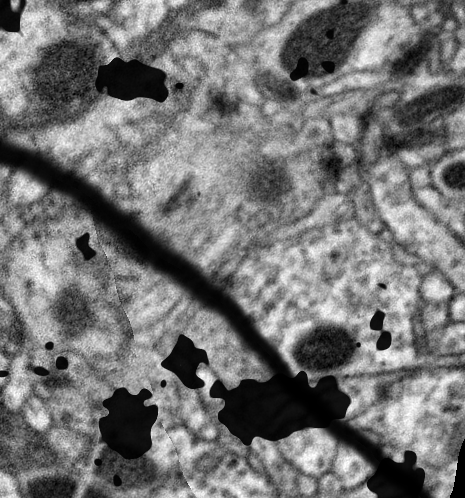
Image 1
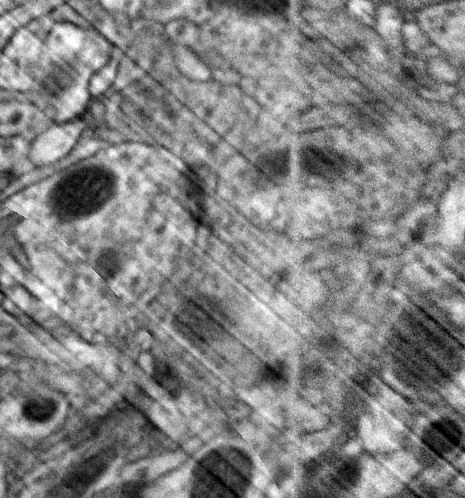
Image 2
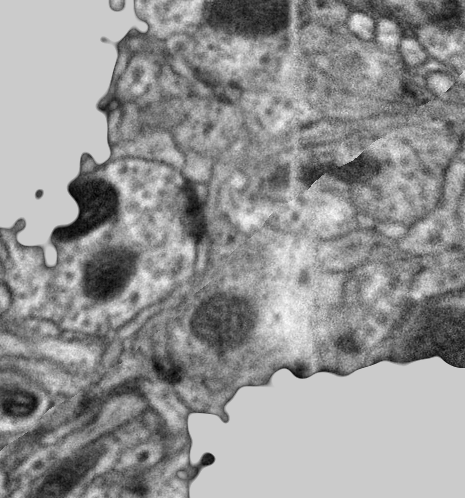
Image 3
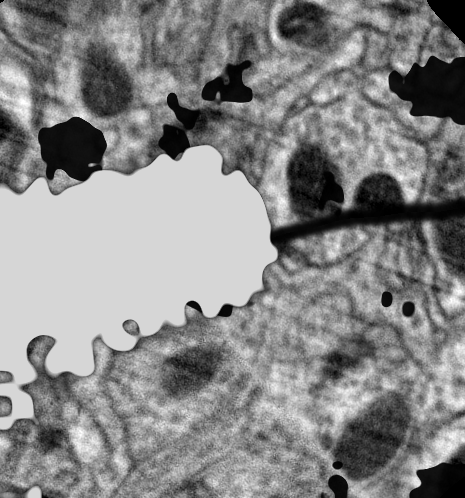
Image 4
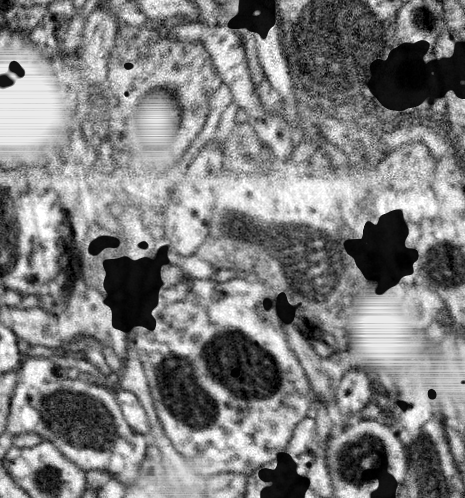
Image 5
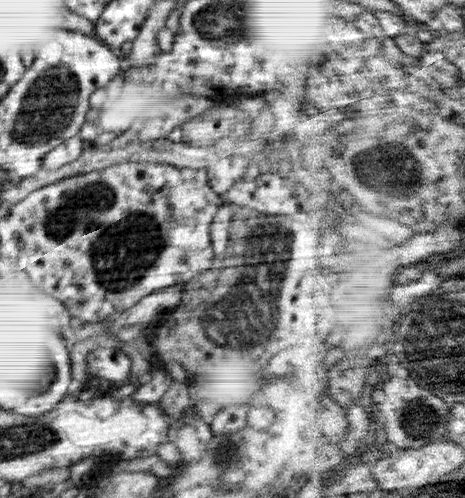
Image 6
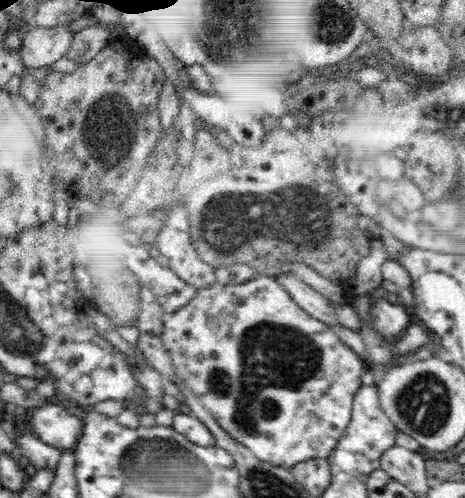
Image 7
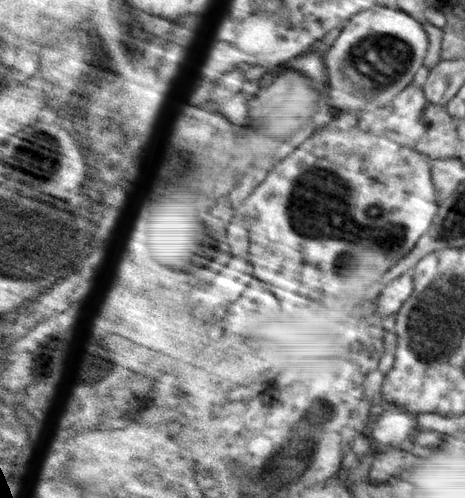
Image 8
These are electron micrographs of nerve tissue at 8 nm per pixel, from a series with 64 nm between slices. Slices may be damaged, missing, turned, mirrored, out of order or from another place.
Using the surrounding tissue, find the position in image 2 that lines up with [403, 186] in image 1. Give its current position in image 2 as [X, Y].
[89, 383]

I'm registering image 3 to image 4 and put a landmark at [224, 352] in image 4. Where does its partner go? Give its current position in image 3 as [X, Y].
[305, 172]

